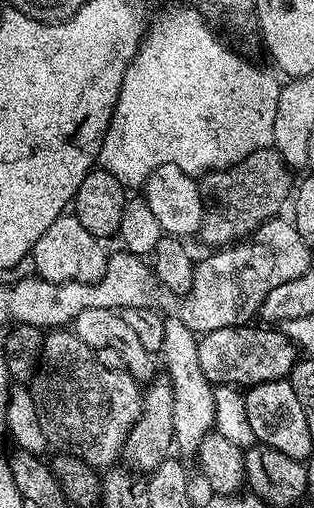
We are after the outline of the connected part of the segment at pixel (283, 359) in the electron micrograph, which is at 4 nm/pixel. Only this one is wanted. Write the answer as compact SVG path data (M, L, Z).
M245 324L212 330L199 339L199 363L203 375L214 386L234 385L238 388L287 379L298 361L298 348L283 331L268 326Z

